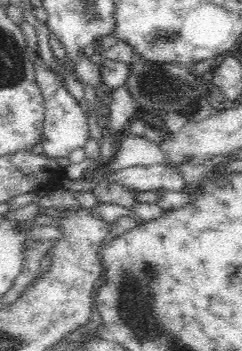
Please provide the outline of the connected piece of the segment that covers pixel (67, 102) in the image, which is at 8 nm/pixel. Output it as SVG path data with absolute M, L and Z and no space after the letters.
M35 57L34 66L36 83L38 83L45 100L45 119L41 146L49 157L68 156L76 149L84 148L90 138L87 115L84 114L79 101L66 89L56 73L40 57Z

